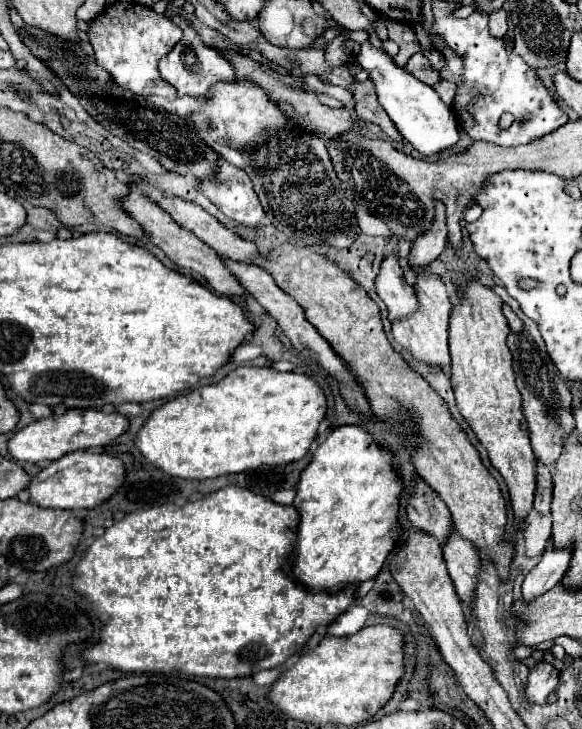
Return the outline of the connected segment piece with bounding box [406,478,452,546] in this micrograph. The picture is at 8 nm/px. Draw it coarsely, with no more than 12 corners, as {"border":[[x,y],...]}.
{"border":[[418,478],[406,508],[408,520],[444,546],[452,514]]}

